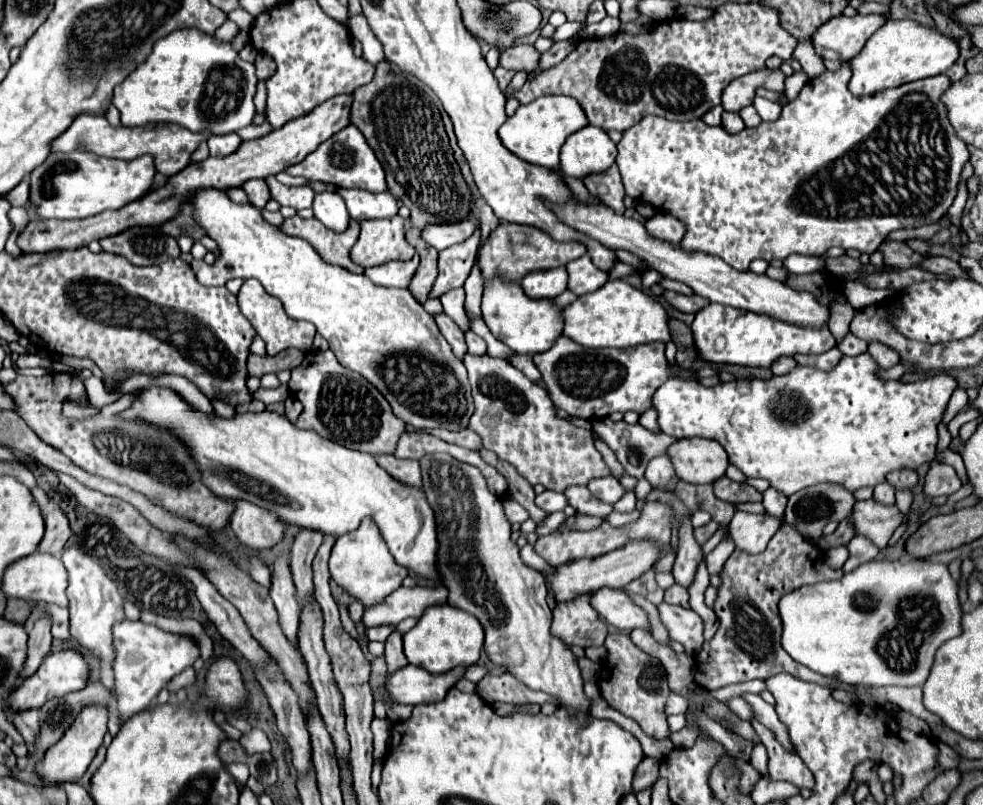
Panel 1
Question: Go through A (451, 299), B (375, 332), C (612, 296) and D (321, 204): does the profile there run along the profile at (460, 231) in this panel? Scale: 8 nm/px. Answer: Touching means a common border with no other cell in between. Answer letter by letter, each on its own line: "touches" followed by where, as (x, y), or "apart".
A: apart
B: apart
C: apart
D: apart

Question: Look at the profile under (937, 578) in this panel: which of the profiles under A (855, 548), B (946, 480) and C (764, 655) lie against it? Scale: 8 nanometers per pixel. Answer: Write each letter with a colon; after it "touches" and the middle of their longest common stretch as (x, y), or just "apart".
A: touches (860, 564)
B: apart
C: touches (792, 657)

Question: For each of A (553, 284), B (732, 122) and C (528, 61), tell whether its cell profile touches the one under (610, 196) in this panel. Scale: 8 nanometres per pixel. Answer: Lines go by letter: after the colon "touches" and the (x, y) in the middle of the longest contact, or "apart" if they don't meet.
A: apart
B: apart
C: apart

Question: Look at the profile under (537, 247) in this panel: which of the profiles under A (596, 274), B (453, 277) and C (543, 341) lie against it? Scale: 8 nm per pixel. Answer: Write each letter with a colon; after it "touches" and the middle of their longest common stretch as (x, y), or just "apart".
A: touches (574, 259)
B: touches (476, 253)
C: touches (503, 279)

